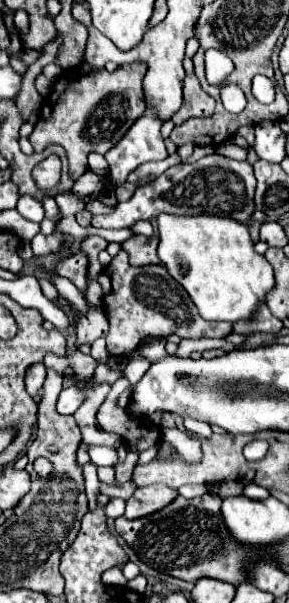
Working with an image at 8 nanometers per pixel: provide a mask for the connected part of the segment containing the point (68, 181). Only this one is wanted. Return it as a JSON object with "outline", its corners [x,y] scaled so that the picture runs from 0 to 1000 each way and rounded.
{"outline":[[[221,275],[221,279],[211,279],[208,305],[201,305],[187,315],[173,315],[159,325],[190,327],[197,322],[208,322],[208,318],[242,318],[242,312],[249,312],[249,308],[256,308],[256,299],[242,295],[235,279]]]}

